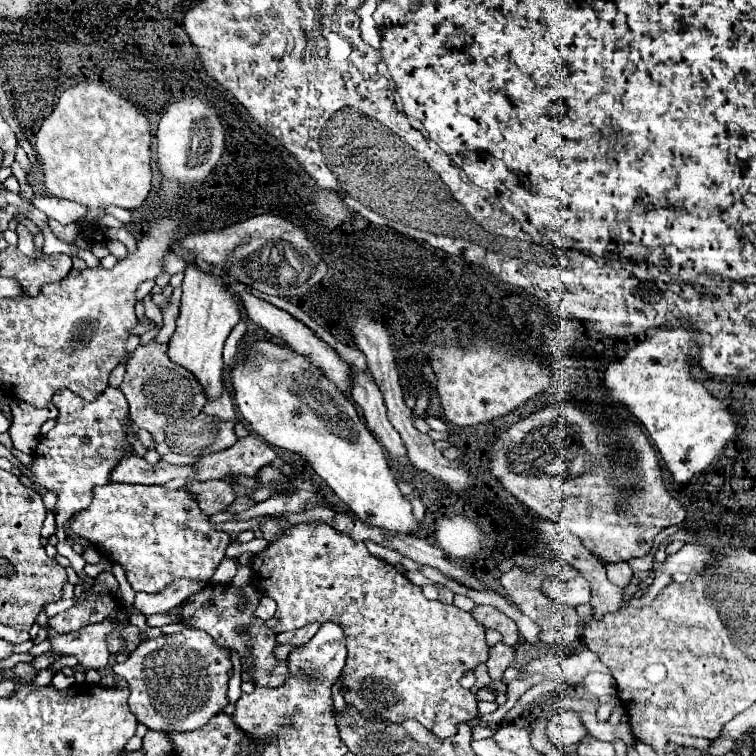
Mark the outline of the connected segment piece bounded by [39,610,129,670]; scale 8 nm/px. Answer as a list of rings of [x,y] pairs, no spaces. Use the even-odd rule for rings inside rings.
[[[121,610],[117,622],[105,620],[105,622],[99,622],[99,624],[85,626],[83,630],[67,634],[67,636],[49,628],[45,614],[39,620],[39,624],[47,630],[47,638],[51,642],[51,650],[49,650],[51,654],[55,654],[55,656],[75,656],[79,660],[79,664],[85,666],[87,670],[89,668],[101,670],[101,666],[107,666],[109,656],[111,656],[109,650],[107,650],[107,634],[111,634],[113,630],[125,628],[129,622],[127,622],[127,618]]]

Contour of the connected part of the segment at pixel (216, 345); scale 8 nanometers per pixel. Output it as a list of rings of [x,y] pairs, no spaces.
[[[189,264],[185,268],[177,330],[169,342],[167,356],[171,358],[171,362],[183,366],[197,378],[197,382],[203,386],[203,394],[207,396],[207,400],[219,400],[223,394],[223,344],[239,318],[239,302],[229,294],[223,282],[223,272],[205,272],[195,264]]]

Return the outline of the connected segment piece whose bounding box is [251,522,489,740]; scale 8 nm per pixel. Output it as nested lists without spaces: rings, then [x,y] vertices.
[[[305,522],[273,538],[265,550],[255,554],[251,570],[253,586],[277,602],[277,626],[271,628],[275,634],[293,632],[311,622],[335,622],[343,628],[349,658],[341,672],[341,694],[365,720],[389,720],[391,724],[417,720],[445,740],[455,736],[461,722],[477,718],[477,698],[471,690],[459,686],[459,680],[465,672],[487,662],[485,628],[453,604],[427,600],[419,586],[411,584],[395,566],[369,554],[363,542],[343,536],[323,522]]]

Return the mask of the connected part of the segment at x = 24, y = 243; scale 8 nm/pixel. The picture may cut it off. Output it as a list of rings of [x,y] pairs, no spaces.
[[[17,226],[17,234],[19,234],[19,244],[17,248],[27,254],[27,256],[37,256],[35,252],[35,246],[33,246],[33,236],[29,230],[23,230],[23,226]]]

